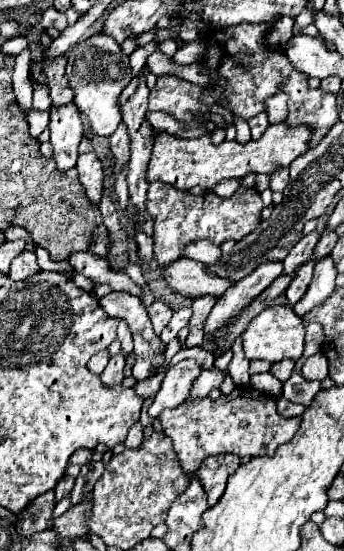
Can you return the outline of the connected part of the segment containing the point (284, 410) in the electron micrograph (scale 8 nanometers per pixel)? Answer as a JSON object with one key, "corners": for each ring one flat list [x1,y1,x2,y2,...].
{"corners":[[284,398,278,400,278,412,282,416,286,416,286,418,288,416,300,416,304,410,306,410,306,406,302,406,302,404,292,404,292,402,284,400]]}

